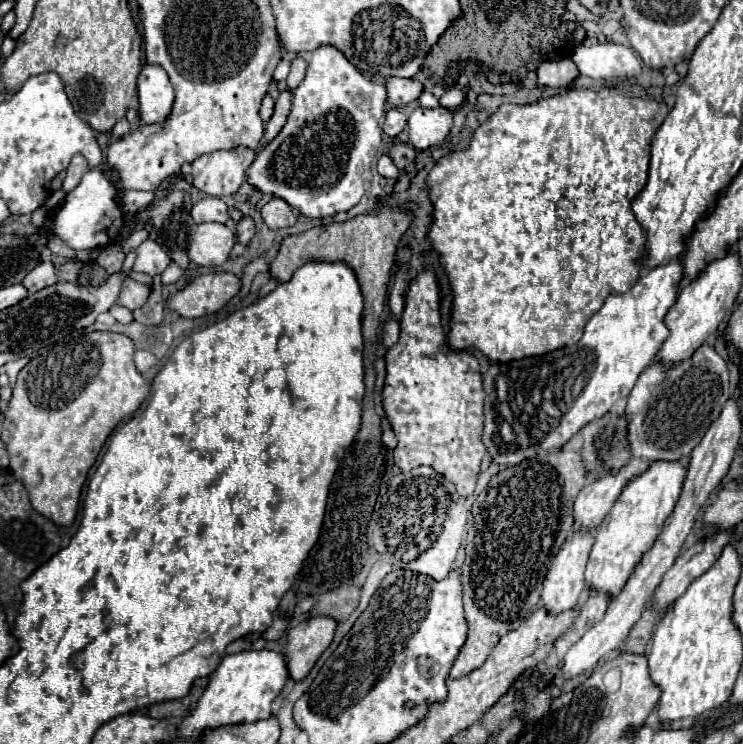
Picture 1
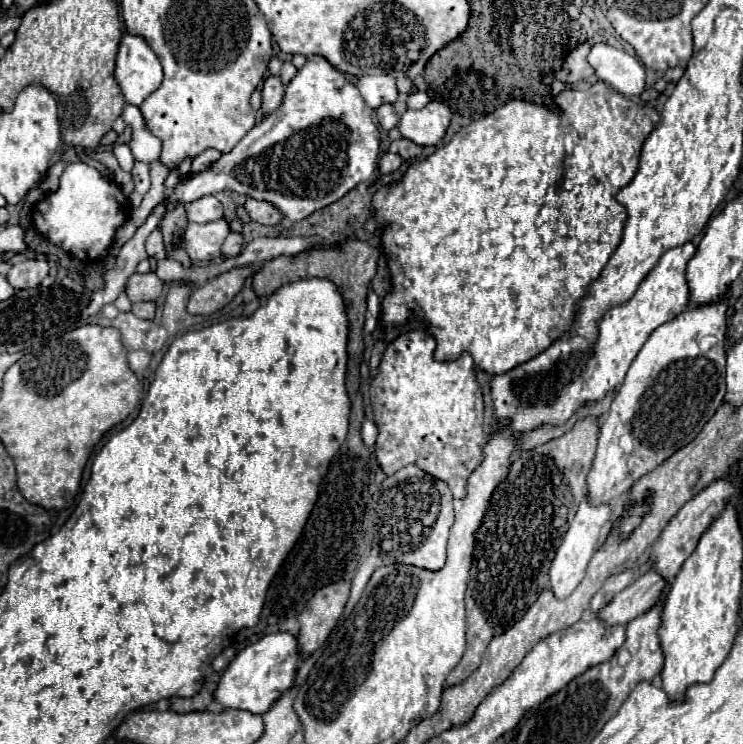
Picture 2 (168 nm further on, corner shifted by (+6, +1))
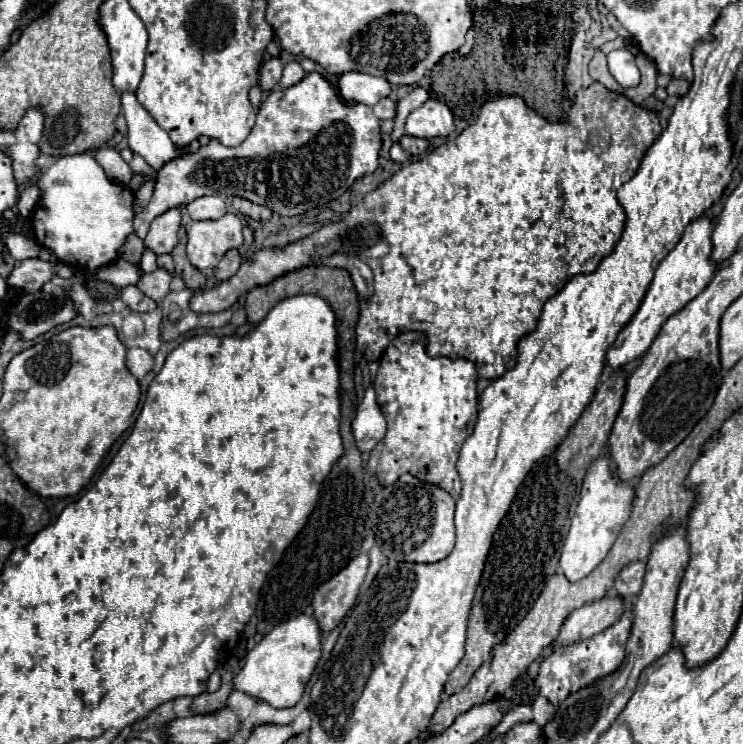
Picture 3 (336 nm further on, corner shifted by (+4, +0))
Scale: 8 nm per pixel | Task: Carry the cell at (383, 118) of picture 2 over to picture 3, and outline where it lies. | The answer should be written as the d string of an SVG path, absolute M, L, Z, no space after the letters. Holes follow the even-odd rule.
M385 98L385 100L379 100L375 106L373 106L373 112L379 120L389 120L389 118L395 118L395 104L391 98Z

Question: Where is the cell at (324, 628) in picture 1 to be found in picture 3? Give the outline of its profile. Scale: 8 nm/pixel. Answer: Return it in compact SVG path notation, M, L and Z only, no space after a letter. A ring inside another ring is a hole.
M357 556L329 582L317 588L313 596L313 618L321 634L329 634L355 604L359 586L363 584L369 560L367 556Z

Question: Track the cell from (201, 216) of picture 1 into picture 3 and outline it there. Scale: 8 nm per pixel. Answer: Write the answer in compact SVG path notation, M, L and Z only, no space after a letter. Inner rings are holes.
M201 196L187 204L191 220L219 220L225 210L225 200L221 196Z

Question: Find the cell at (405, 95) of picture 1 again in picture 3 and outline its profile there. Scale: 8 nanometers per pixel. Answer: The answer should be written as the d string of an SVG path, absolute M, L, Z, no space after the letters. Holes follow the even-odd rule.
M347 72L339 78L339 94L343 100L375 106L381 98L387 98L391 94L391 84L385 78L371 74Z

